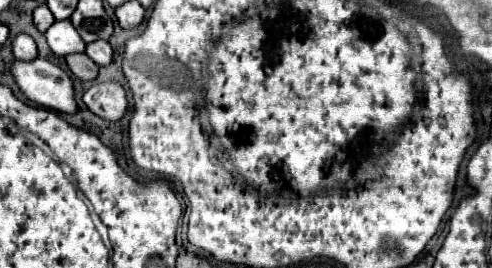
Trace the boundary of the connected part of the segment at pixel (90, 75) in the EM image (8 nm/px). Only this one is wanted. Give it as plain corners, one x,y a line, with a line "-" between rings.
84,53
68,55
66,63
68,63
70,71
82,81
94,81
98,77
98,65
94,65
94,61
90,57
86,57

